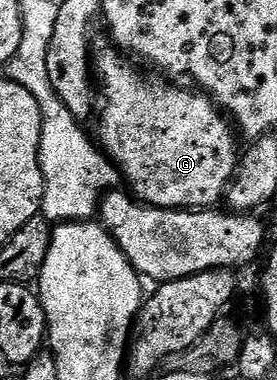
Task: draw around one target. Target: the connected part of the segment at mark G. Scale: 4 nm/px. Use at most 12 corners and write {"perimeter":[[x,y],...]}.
{"perimeter":[[116,47],[99,144],[151,208],[226,199],[238,137],[206,93]]}

